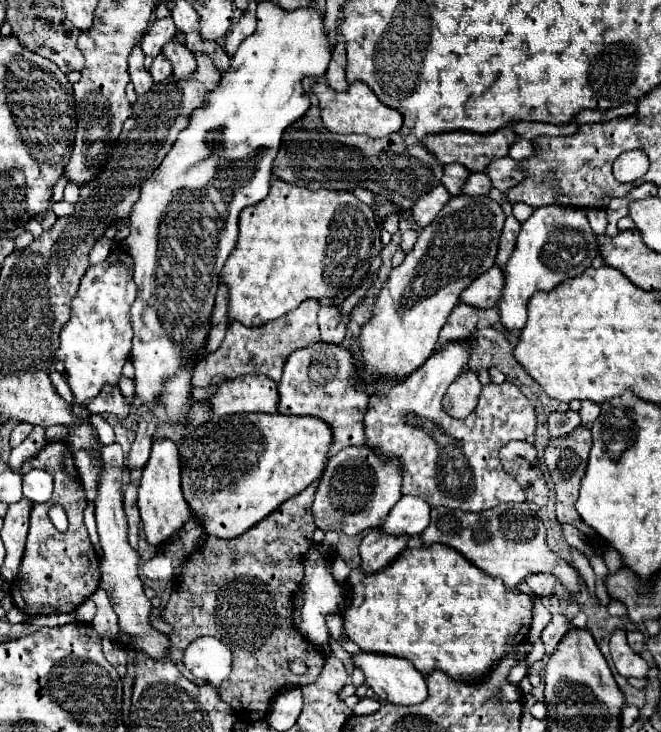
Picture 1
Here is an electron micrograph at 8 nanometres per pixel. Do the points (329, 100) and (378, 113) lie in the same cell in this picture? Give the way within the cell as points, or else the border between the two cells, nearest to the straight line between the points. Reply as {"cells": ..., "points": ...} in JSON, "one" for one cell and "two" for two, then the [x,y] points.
{"cells":"one","points":[[342,107]]}

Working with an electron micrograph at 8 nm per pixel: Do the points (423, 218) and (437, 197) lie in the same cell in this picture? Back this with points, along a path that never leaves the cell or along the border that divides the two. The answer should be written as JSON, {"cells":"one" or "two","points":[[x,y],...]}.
{"cells":"one","points":[[432,209]]}

